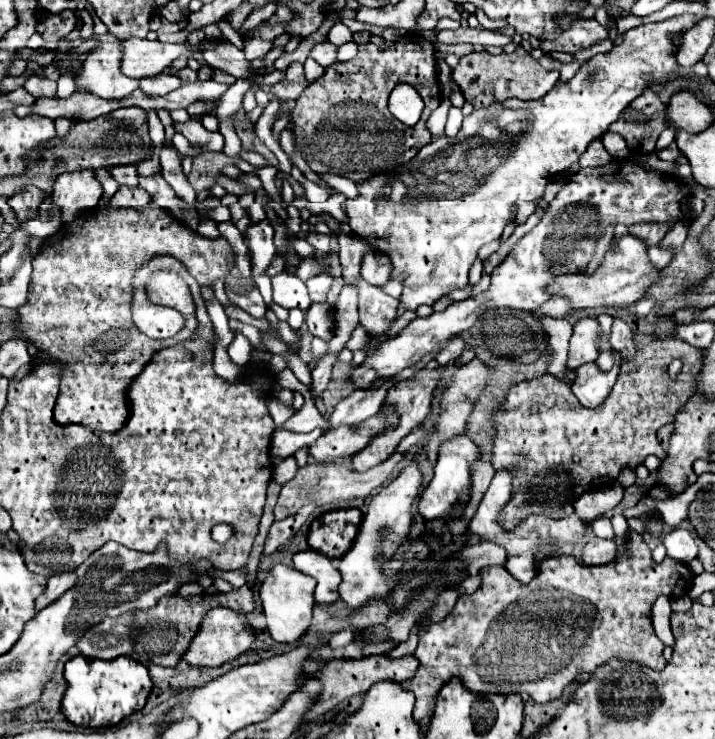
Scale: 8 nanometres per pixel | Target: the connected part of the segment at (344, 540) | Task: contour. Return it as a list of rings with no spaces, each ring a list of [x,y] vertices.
[[[358,508],[330,510],[312,522],[308,544],[310,548],[328,554],[328,558],[342,558],[350,550],[360,522],[362,512]]]

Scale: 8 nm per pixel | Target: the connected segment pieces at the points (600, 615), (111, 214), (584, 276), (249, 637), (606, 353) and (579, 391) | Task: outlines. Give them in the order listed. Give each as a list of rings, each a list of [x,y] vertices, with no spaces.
[[[630,532],[628,548],[630,548],[630,558],[620,556],[618,562],[606,564],[606,566],[582,566],[580,562],[576,562],[576,560],[570,558],[570,556],[548,558],[548,560],[544,560],[544,562],[540,564],[540,570],[538,570],[536,578],[534,578],[530,584],[516,582],[516,580],[514,580],[504,568],[500,568],[500,566],[488,566],[488,568],[480,570],[482,584],[478,586],[478,590],[476,590],[474,594],[462,594],[462,596],[456,600],[456,606],[452,608],[452,612],[450,612],[442,622],[430,624],[430,626],[428,626],[428,632],[422,632],[422,634],[420,634],[420,644],[418,644],[418,648],[416,648],[416,658],[420,660],[420,668],[418,668],[418,672],[416,672],[414,678],[402,682],[402,686],[404,686],[406,690],[412,690],[412,692],[416,694],[414,720],[420,722],[420,720],[424,720],[424,718],[428,716],[430,706],[434,704],[434,698],[436,698],[438,690],[440,690],[452,676],[462,678],[464,686],[466,686],[468,690],[472,690],[472,692],[484,692],[484,694],[488,694],[488,692],[494,692],[494,694],[514,694],[514,692],[524,694],[524,692],[526,692],[526,694],[530,694],[530,696],[534,698],[534,702],[546,704],[546,702],[550,702],[550,700],[560,698],[562,690],[564,690],[570,682],[574,682],[576,674],[582,674],[582,672],[592,674],[600,664],[606,664],[606,662],[608,662],[610,658],[614,658],[614,656],[616,656],[616,658],[622,658],[622,660],[638,660],[638,662],[646,664],[646,666],[652,668],[652,670],[662,670],[662,668],[666,666],[666,660],[662,658],[664,644],[662,644],[662,642],[658,640],[658,636],[654,634],[652,624],[650,624],[650,618],[646,616],[646,612],[652,608],[652,604],[656,602],[656,598],[658,598],[660,594],[664,594],[664,596],[674,596],[674,598],[676,598],[676,596],[682,596],[682,594],[688,594],[688,590],[692,588],[692,572],[688,570],[686,564],[676,562],[676,560],[672,560],[672,558],[666,558],[662,564],[654,564],[652,554],[650,554],[646,542],[644,542],[636,532]]]
[[[106,204],[102,208],[94,206],[70,222],[62,226],[54,236],[46,238],[40,246],[36,258],[32,260],[32,276],[28,286],[28,302],[18,308],[14,328],[16,332],[38,352],[46,352],[52,360],[60,360],[66,364],[62,370],[60,396],[54,408],[54,420],[58,424],[86,424],[94,430],[120,430],[128,418],[126,392],[128,384],[140,370],[150,362],[152,354],[170,346],[168,340],[148,340],[142,336],[132,324],[132,276],[138,268],[144,266],[154,254],[172,254],[182,264],[186,264],[188,272],[198,280],[198,284],[210,284],[214,280],[226,278],[234,266],[234,254],[230,244],[224,238],[208,240],[180,220],[176,220],[166,208],[148,206],[148,208],[120,208]]]
[[[622,236],[618,240],[618,246],[612,244],[600,262],[600,266],[588,274],[588,272],[576,272],[576,274],[560,274],[560,278],[554,278],[548,284],[548,292],[552,296],[562,296],[570,302],[572,310],[594,310],[594,308],[628,308],[636,304],[646,290],[658,282],[662,274],[662,268],[656,268],[648,260],[648,246],[636,238],[636,236]]]
[[[212,608],[200,622],[200,630],[196,632],[196,636],[192,638],[188,650],[184,652],[182,660],[190,666],[206,666],[206,668],[216,668],[216,666],[222,666],[226,662],[232,662],[236,660],[240,654],[244,654],[252,642],[256,640],[254,632],[250,628],[244,626],[246,620],[244,616],[236,614],[234,610],[230,608]]]
[[[606,336],[606,340],[604,340],[604,350],[600,352],[600,358],[596,360],[596,364],[598,364],[600,368],[604,368],[604,370],[610,370],[610,368],[612,368],[612,364],[614,364],[614,358],[612,358],[612,354],[610,354],[608,336]]]
[[[616,354],[616,366],[610,372],[600,370],[594,362],[576,368],[576,382],[572,384],[572,392],[576,394],[580,404],[586,408],[600,406],[600,402],[604,402],[604,398],[610,394],[616,382],[618,368],[620,368],[618,354]]]

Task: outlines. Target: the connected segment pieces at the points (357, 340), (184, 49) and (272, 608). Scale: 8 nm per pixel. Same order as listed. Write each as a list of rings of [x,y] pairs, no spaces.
[[[356,326],[356,330],[352,332],[352,338],[348,340],[348,344],[346,344],[346,348],[350,348],[350,350],[360,350],[360,348],[364,348],[364,346],[368,346],[368,342],[370,342],[370,338],[368,338],[368,332],[364,330],[364,326]]]
[[[128,38],[122,46],[124,56],[120,60],[120,70],[130,78],[146,78],[156,76],[178,56],[192,56],[194,50],[188,42],[184,44],[164,44],[150,42],[146,38]]]
[[[276,564],[264,582],[260,584],[260,600],[262,600],[262,612],[268,620],[268,632],[276,642],[282,644],[296,644],[304,632],[308,630],[312,622],[312,606],[314,606],[314,588],[316,580],[310,576],[304,576],[292,566]]]

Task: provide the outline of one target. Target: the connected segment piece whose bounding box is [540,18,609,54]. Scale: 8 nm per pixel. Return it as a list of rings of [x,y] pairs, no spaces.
[[[578,18],[568,30],[560,34],[560,38],[554,38],[552,42],[540,42],[540,50],[546,54],[552,50],[564,50],[572,54],[572,46],[588,48],[594,42],[608,37],[609,31],[602,24],[598,24],[596,18]]]

